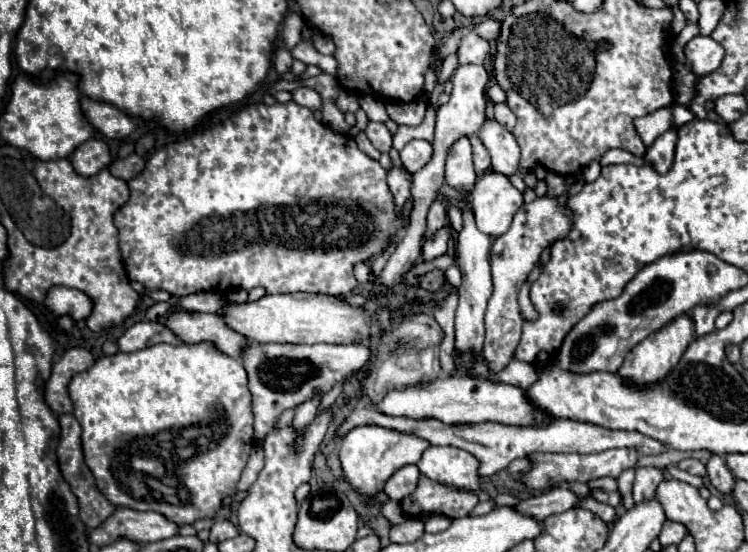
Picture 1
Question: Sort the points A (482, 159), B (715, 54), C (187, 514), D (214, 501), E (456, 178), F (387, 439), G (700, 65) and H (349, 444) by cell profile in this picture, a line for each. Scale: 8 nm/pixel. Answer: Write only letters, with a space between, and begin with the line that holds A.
A
B G
C D
E
F H

